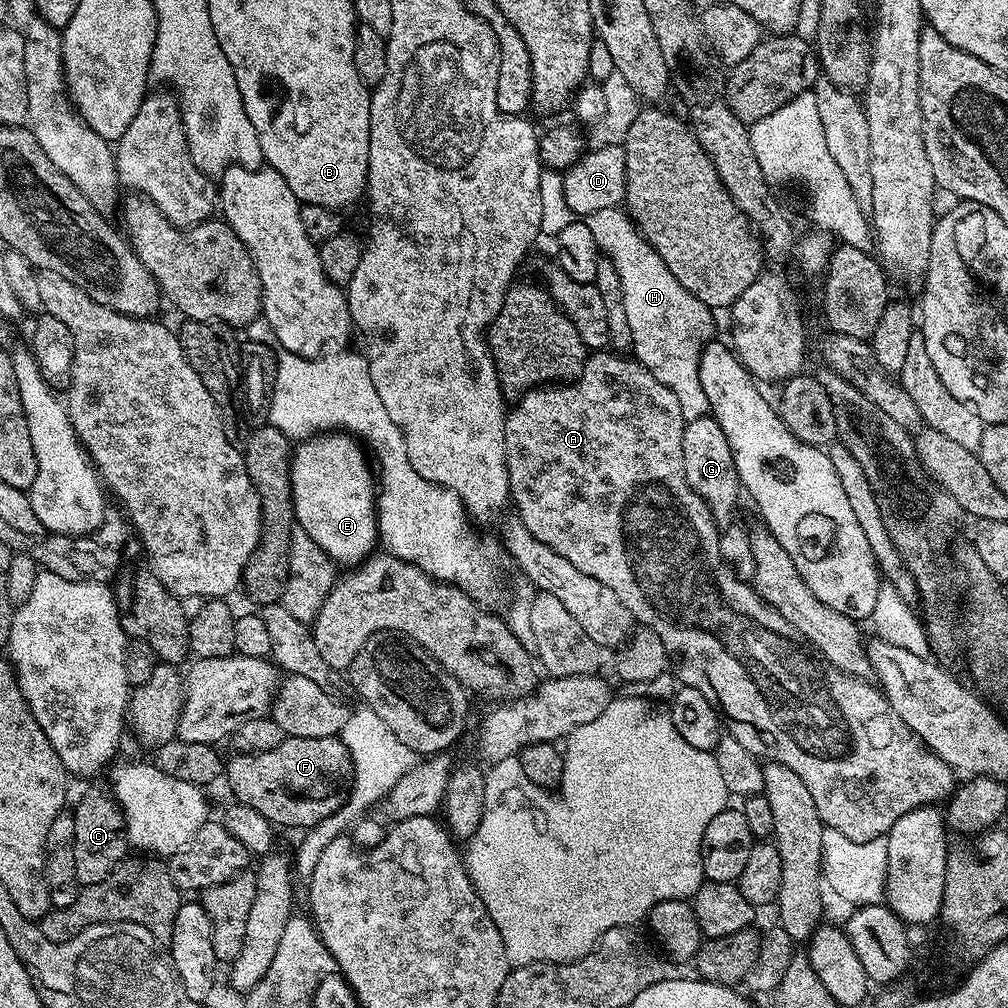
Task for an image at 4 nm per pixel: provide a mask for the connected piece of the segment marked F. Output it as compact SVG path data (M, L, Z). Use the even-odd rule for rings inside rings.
M285 736L284 741L278 746L274 746L265 752L241 752L233 755L233 760L229 759L226 764L226 781L228 780L228 788L236 795L235 799L243 805L248 805L262 815L273 826L281 824L284 828L300 828L299 830L307 830L313 828L318 822L322 822L326 818L330 818L340 810L340 805L346 799L346 789L349 787L352 779L352 759L348 754L348 747L345 746L340 736L327 736L326 738L298 738L297 736Z

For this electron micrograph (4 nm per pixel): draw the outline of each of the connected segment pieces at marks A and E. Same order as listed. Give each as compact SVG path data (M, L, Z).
M596 350L589 355L587 362L584 363L582 374L574 382L569 382L559 386L545 386L543 388L534 388L527 392L525 396L519 397L515 401L516 404L507 409L504 418L504 441L506 442L506 466L508 467L508 491L510 493L511 503L516 503L516 512L519 523L526 526L526 530L530 530L530 534L534 538L538 538L538 542L546 542L546 546L550 546L558 554L562 554L562 558L566 558L566 562L570 562L570 566L574 566L578 570L582 570L582 574L590 574L590 578L598 578L598 582L602 582L602 586L607 586L609 590L614 590L614 594L618 594L618 602L622 602L622 606L626 606L626 610L634 617L643 627L652 629L654 634L658 634L658 638L662 638L662 642L666 646L669 654L680 652L680 656L688 664L697 664L700 667L702 675L708 679L708 684L712 687L716 694L715 699L723 712L723 715L729 716L732 720L737 720L740 724L745 724L748 728L753 728L758 735L764 739L764 744L773 752L775 763L785 764L790 766L790 770L794 770L794 774L798 774L798 778L802 778L802 782L806 782L806 790L810 790L810 798L814 798L814 806L818 806L818 814L820 821L823 822L825 828L833 828L838 830L840 834L846 834L846 838L850 838L854 842L870 842L871 840L879 840L887 837L890 829L894 826L894 822L898 822L898 818L902 818L902 814L910 814L910 810L922 808L925 806L936 806L941 802L947 801L951 797L954 789L958 784L957 773L946 762L942 762L942 758L938 758L938 754L934 754L931 750L920 741L919 737L910 730L910 726L906 726L906 722L902 722L902 718L898 718L898 714L894 714L894 710L890 706L890 702L884 697L883 691L875 683L869 682L867 679L851 676L845 672L839 672L833 664L828 664L823 656L812 647L811 644L800 639L798 630L794 630L794 626L790 626L790 622L786 622L786 618L782 618L782 614L778 614L778 610L774 610L765 602L760 595L756 593L755 588L747 579L739 580L737 573L733 571L729 565L724 563L724 559L720 557L720 534L721 529L718 527L718 521L712 512L706 506L706 502L700 495L690 487L686 482L686 466L682 458L682 434L684 433L684 425L686 421L682 418L682 406L678 406L678 398L674 398L674 394L666 386L662 386L662 382L658 382L658 378L654 378L654 374L650 374L644 369L643 364L639 360L628 354L621 354L615 350Z
M320 434L315 438L301 439L290 456L288 477L292 483L296 524L306 530L322 550L326 550L337 566L364 563L378 544L378 488L374 483L373 469L372 472L368 469L369 457L366 452L364 457L363 451L365 449L351 435Z

